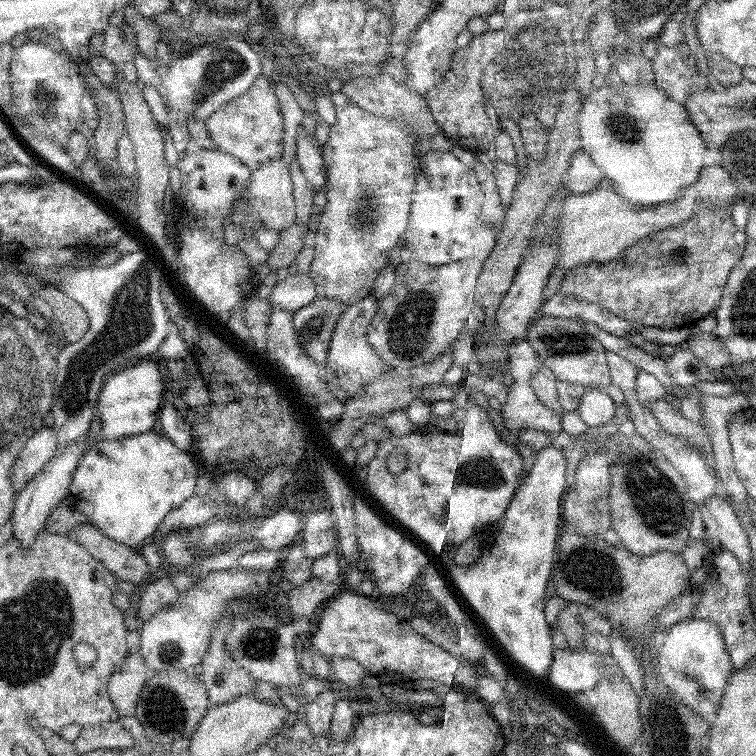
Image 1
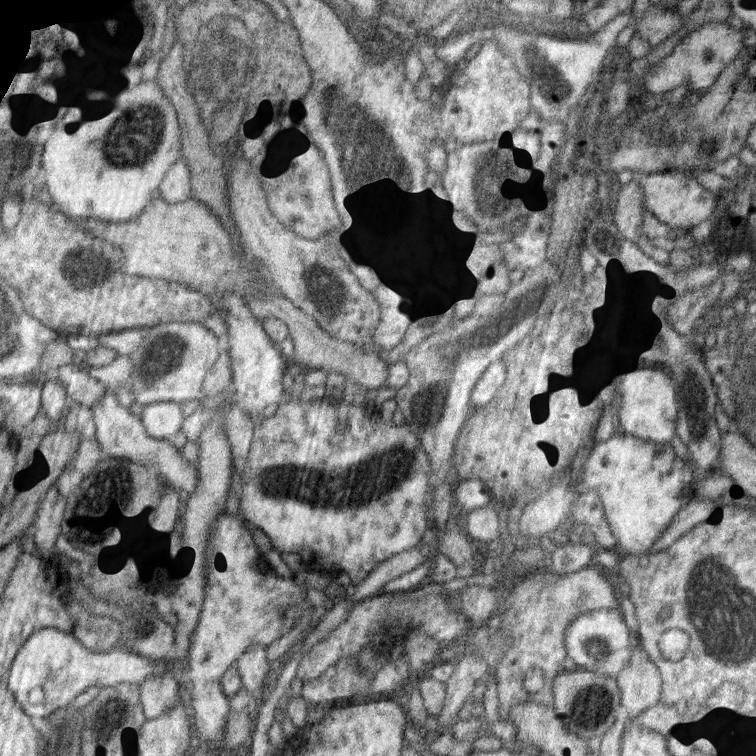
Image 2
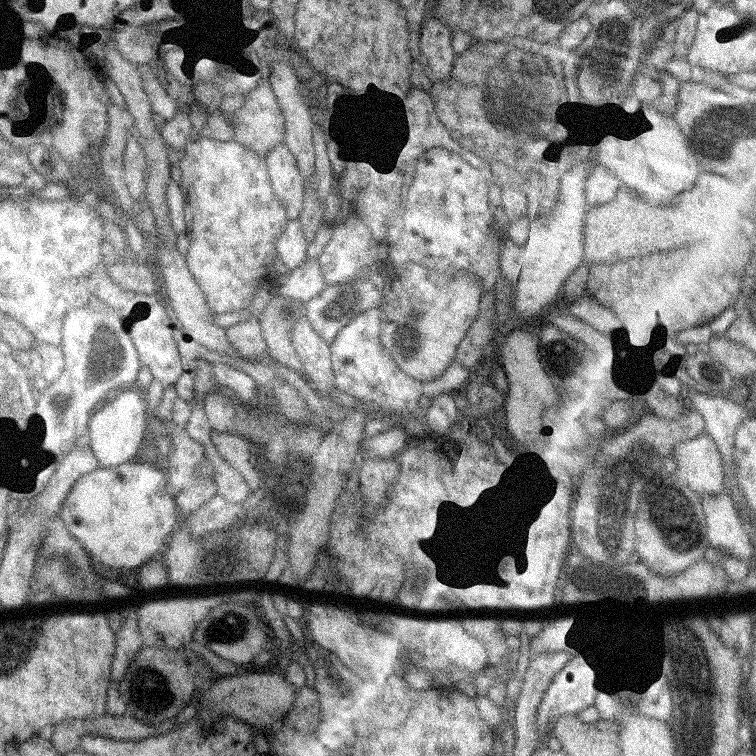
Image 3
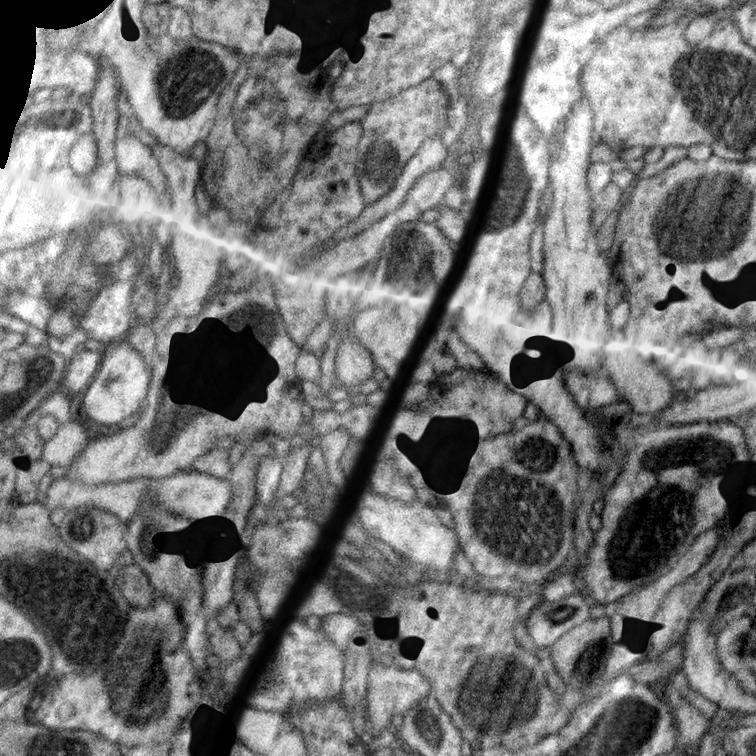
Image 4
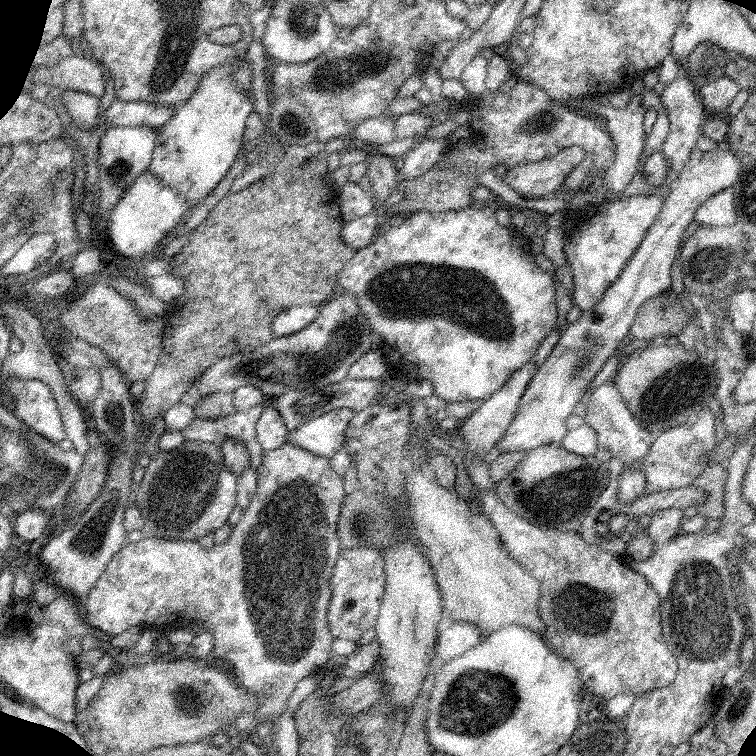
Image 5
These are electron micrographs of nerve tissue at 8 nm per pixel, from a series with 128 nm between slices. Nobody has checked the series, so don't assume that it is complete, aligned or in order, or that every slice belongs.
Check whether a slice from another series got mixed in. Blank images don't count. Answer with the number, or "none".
none

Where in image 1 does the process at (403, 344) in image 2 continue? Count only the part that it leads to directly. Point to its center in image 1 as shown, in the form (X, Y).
(316, 323)

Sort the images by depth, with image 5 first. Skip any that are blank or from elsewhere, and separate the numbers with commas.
5, 2, 1, 3, 4

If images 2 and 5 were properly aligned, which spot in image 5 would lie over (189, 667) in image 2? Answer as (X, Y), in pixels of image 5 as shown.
(677, 209)

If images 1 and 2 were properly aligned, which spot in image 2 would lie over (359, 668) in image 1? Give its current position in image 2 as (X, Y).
(404, 661)

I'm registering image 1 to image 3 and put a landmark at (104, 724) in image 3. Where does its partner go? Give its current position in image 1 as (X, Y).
(115, 732)

